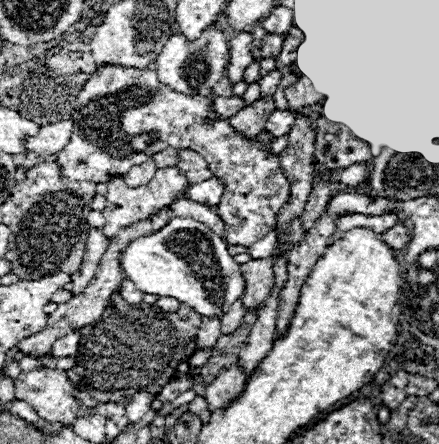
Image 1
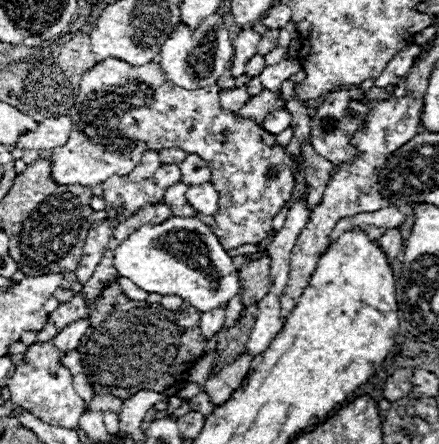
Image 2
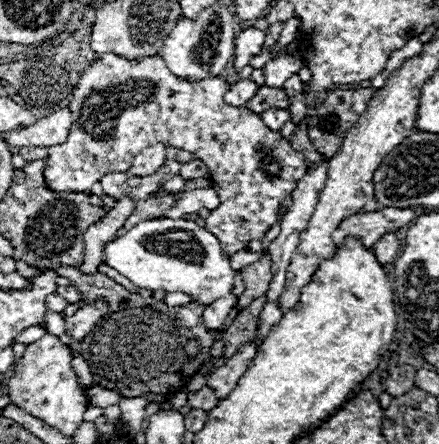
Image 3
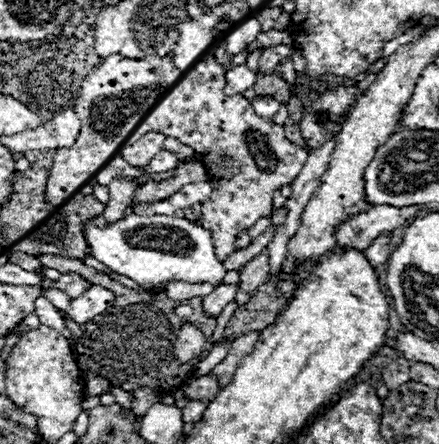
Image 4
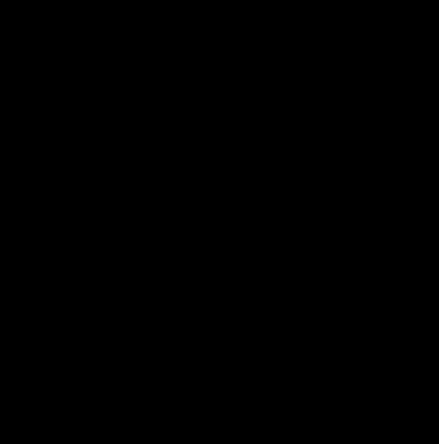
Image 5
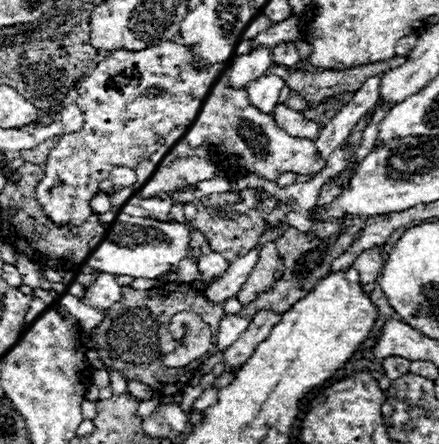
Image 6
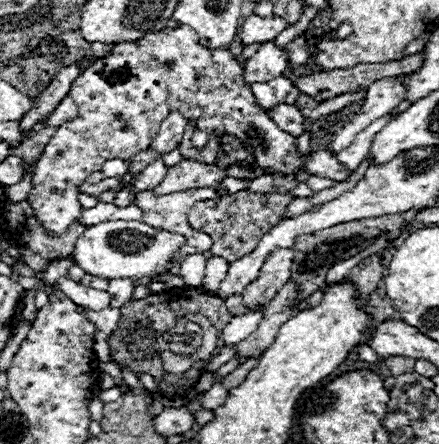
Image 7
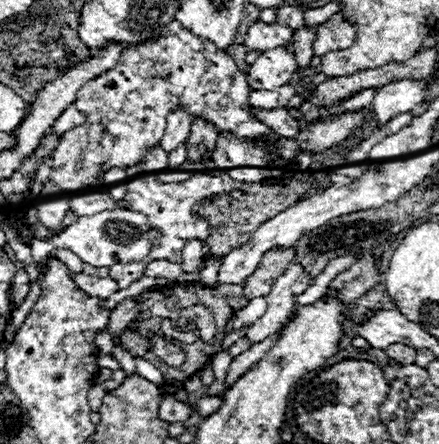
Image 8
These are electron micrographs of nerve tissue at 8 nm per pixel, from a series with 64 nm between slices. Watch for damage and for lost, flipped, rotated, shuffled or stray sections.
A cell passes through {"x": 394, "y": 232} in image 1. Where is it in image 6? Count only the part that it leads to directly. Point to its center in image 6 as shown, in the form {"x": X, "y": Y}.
{"x": 370, "y": 262}

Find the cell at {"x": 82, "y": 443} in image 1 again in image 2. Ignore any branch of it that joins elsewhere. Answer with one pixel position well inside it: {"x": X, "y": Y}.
{"x": 66, "y": 442}

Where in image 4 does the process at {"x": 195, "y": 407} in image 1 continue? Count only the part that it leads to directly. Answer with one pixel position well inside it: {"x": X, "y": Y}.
{"x": 204, "y": 390}

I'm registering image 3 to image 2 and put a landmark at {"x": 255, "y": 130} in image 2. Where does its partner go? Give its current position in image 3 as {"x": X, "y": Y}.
{"x": 255, "y": 130}

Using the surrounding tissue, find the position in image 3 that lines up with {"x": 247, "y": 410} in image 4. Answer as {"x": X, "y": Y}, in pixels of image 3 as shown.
{"x": 251, "y": 414}

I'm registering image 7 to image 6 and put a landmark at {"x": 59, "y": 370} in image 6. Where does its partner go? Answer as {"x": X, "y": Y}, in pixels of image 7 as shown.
{"x": 66, "y": 375}

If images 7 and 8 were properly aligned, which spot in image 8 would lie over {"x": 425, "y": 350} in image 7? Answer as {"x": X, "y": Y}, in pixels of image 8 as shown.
{"x": 424, "y": 344}

